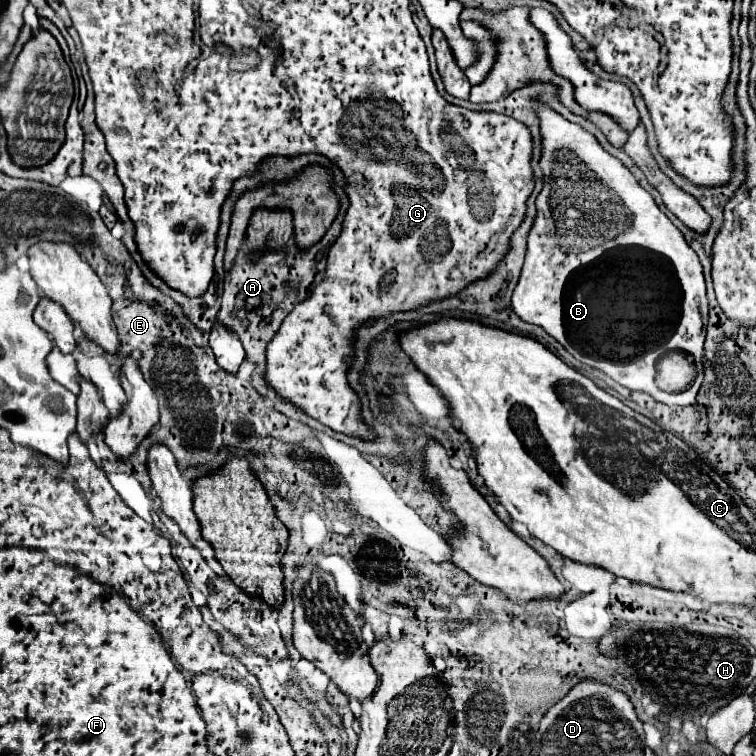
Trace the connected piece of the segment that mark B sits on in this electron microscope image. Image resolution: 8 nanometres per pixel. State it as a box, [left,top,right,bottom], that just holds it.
[511,105,709,407]

